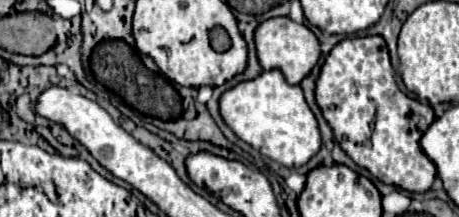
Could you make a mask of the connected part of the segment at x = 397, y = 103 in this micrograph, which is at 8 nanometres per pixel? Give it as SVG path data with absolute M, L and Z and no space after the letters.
M379 35L367 37L351 37L337 43L321 65L317 83L315 83L315 101L321 107L321 113L329 127L333 129L335 141L339 147L363 169L367 169L375 179L387 185L401 187L411 193L423 193L431 189L431 183L437 175L435 165L419 147L421 135L435 121L435 113L429 105L419 103L417 99L409 99L395 83L393 67L389 61L389 51Z

